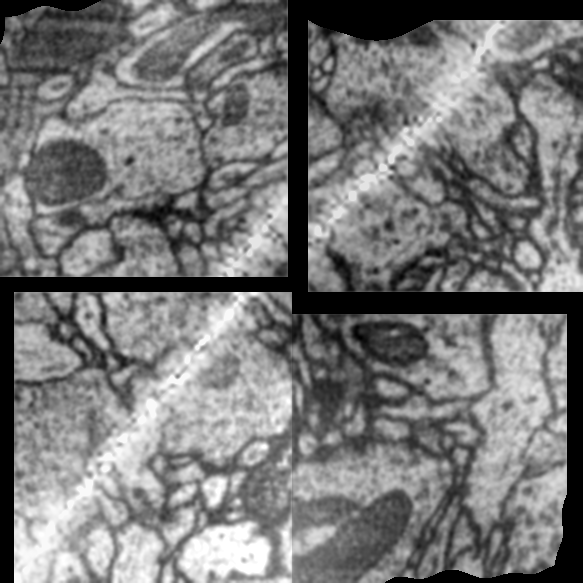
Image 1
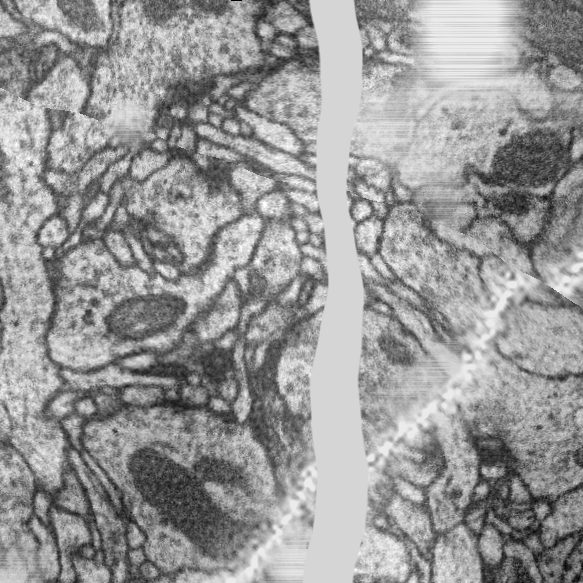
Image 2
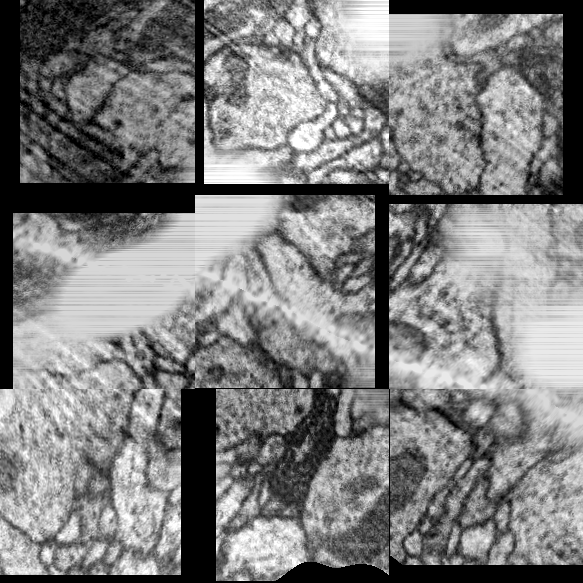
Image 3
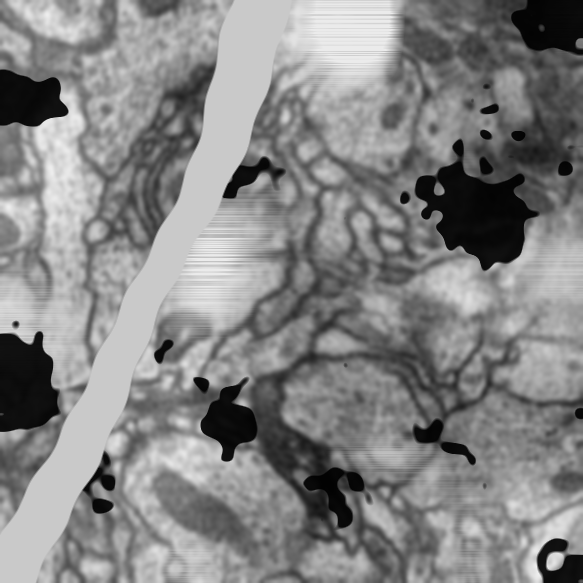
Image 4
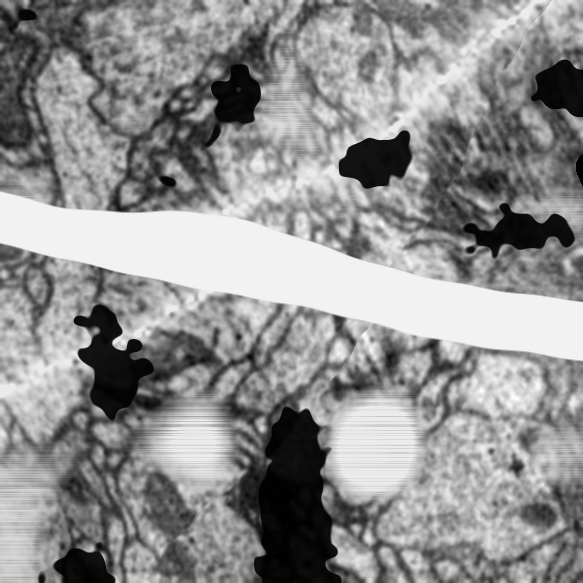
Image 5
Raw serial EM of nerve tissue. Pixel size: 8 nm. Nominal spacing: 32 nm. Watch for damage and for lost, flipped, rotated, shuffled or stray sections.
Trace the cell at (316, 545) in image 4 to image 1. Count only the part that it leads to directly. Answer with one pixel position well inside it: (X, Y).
(222, 550)

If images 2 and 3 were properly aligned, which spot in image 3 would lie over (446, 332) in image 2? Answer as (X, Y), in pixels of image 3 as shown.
(188, 367)

